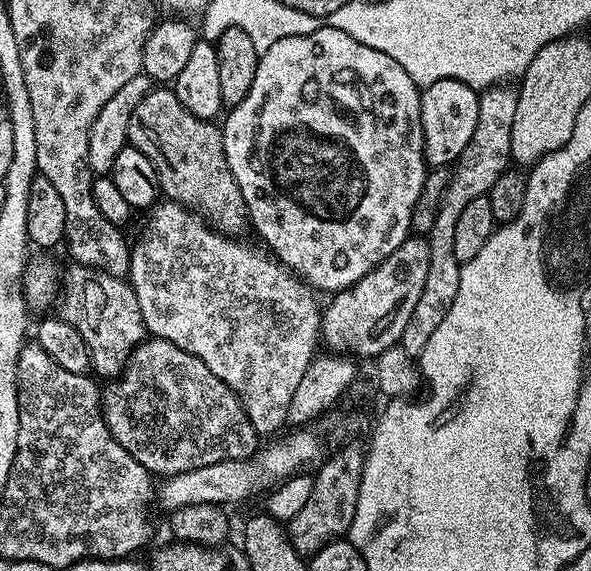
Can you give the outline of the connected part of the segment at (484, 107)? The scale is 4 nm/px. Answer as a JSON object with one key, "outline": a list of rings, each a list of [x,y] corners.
{"outline":[[[509,85],[486,87],[479,95],[479,121],[475,121],[475,133],[471,133],[471,141],[467,141],[467,149],[452,164],[449,184],[441,198],[439,213],[435,217],[435,225],[431,225],[429,248],[431,249],[431,265],[427,265],[427,281],[423,281],[423,294],[415,304],[415,313],[407,321],[407,329],[403,329],[400,346],[411,356],[420,356],[423,345],[431,341],[431,333],[447,317],[447,309],[455,302],[455,293],[459,293],[459,277],[461,264],[455,261],[455,224],[464,207],[475,197],[488,195],[491,185],[499,181],[504,171],[511,167],[511,125],[515,121],[515,105],[517,91]]]}

